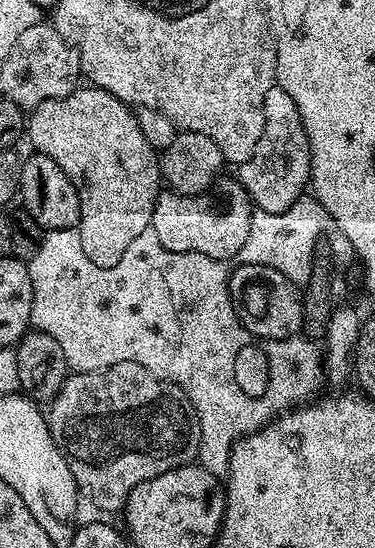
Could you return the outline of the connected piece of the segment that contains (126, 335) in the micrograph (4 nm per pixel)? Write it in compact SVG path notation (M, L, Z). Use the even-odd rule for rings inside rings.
M77 229L73 230L47 230L43 233L42 243L32 260L36 267L36 297L34 300L34 317L33 325L39 330L43 330L48 336L60 344L60 348L66 357L66 365L71 371L81 372L84 370L106 370L112 364L121 362L135 362L148 372L155 374L157 378L163 378L165 382L174 382L188 396L192 408L196 408L198 413L198 422L202 426L202 437L204 439L202 449L198 452L197 461L208 471L219 476L225 476L230 473L230 453L234 451L234 446L240 439L247 434L254 434L260 427L267 422L273 422L277 416L281 416L305 403L311 397L310 393L314 390L314 385L321 379L324 374L324 354L320 349L317 341L311 341L306 336L295 336L293 338L281 338L278 342L266 342L264 349L267 354L268 362L268 396L255 396L249 398L240 391L236 386L236 380L233 379L233 364L240 350L247 346L248 335L246 329L242 326L242 321L238 319L238 311L230 303L230 271L231 267L224 262L216 261L212 256L204 256L200 252L172 252L160 244L154 230L148 229L141 234L124 252L122 257L115 266L102 267L88 260L84 256L84 250L80 244Z

